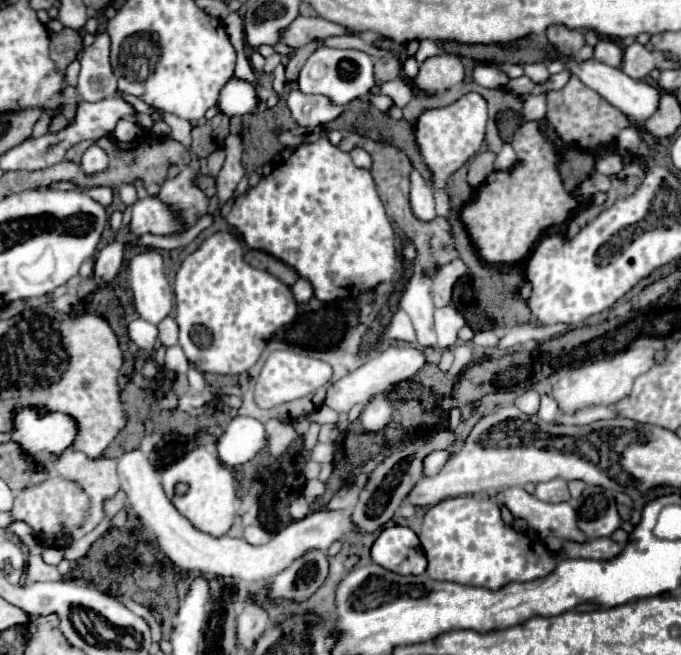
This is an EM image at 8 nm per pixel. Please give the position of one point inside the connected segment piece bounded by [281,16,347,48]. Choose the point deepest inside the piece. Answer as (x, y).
(302, 30)

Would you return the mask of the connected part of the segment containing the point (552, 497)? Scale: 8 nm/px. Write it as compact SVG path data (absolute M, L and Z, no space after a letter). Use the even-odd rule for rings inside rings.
M555 478L549 484L537 484L535 496L543 502L567 502L569 500L567 482L561 480L561 478Z

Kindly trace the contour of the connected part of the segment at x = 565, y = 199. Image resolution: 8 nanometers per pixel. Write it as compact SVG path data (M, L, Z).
M525 122L515 132L511 146L521 164L507 172L493 172L477 190L477 198L465 206L465 214L461 214L461 218L465 218L465 226L469 226L469 234L473 234L477 252L485 262L513 264L523 260L547 226L567 220L583 202L583 198L575 200L565 192L551 144L539 132L537 122Z

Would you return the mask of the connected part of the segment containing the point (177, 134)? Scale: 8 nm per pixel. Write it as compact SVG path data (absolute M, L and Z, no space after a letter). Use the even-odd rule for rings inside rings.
M163 112L161 118L171 126L171 136L175 140L179 140L181 144L189 146L189 142L191 142L191 136L189 136L191 134L191 124L187 120L175 116L175 114L169 114L169 112Z

